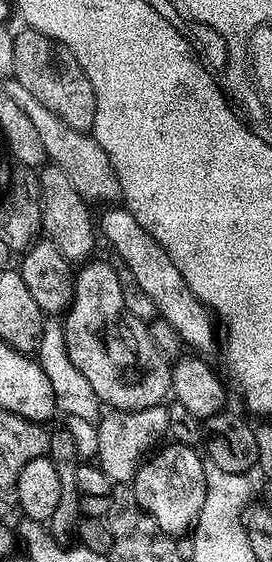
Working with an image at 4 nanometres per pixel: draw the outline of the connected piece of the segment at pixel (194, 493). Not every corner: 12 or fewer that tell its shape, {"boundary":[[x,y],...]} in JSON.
{"boundary":[[174,442],[139,465],[133,487],[170,536],[205,506],[205,460]]}

